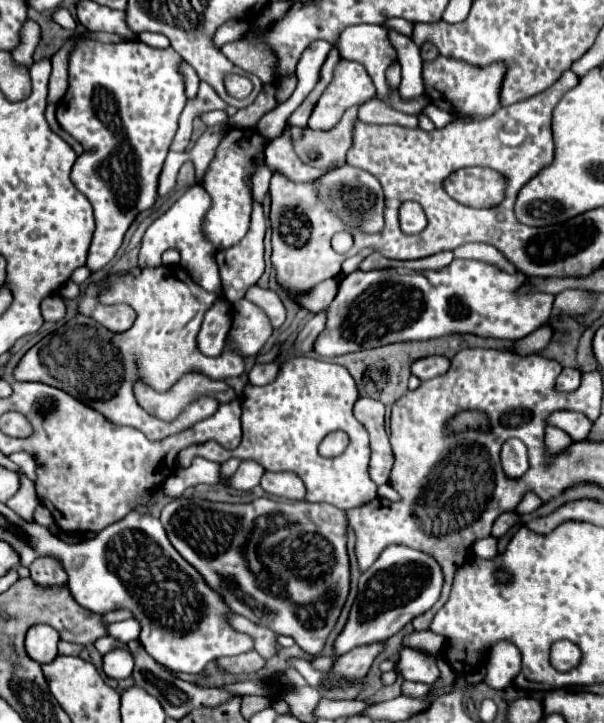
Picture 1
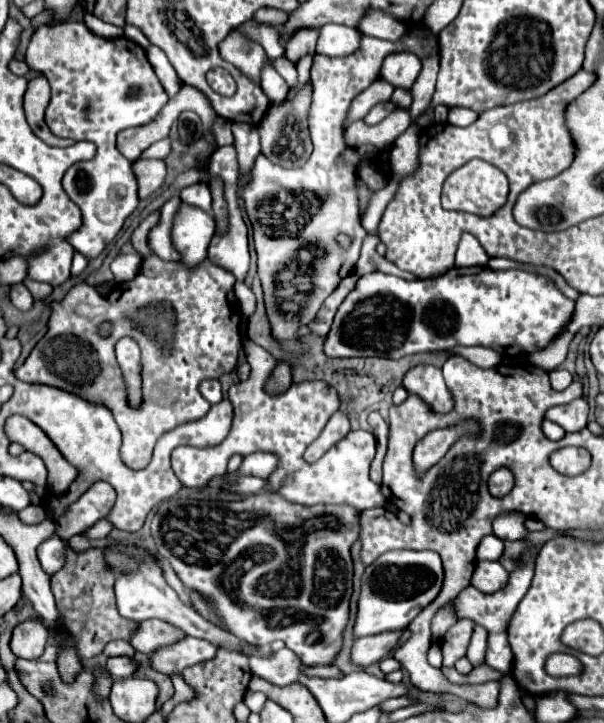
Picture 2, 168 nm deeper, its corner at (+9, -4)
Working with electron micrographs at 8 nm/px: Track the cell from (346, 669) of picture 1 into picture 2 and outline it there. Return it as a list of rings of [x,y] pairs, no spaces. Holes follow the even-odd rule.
[[[402,631],[360,637],[352,647],[352,661],[356,665],[362,665],[362,667],[376,663],[382,657],[386,657],[398,645],[400,637],[402,637]]]

